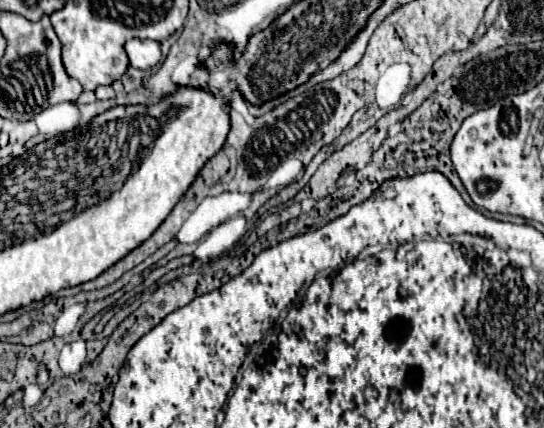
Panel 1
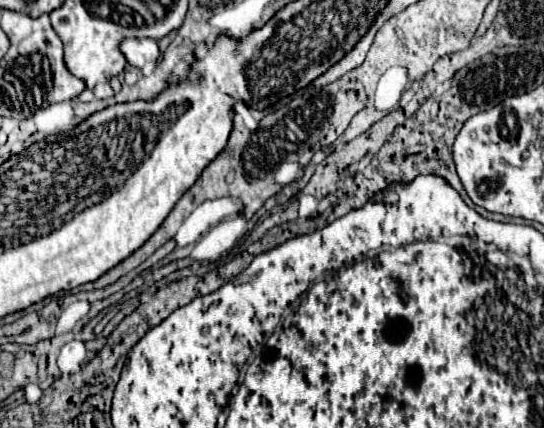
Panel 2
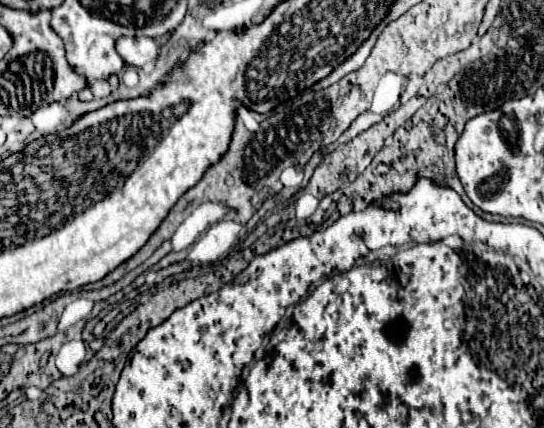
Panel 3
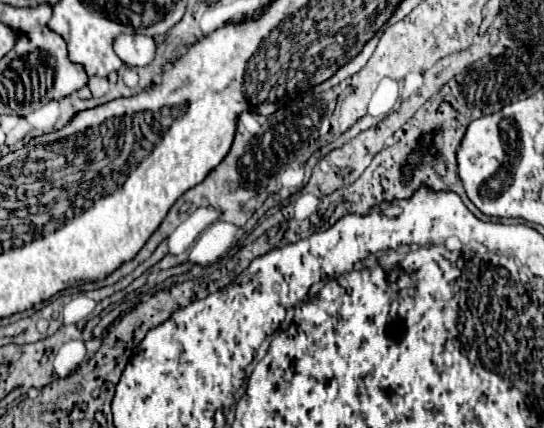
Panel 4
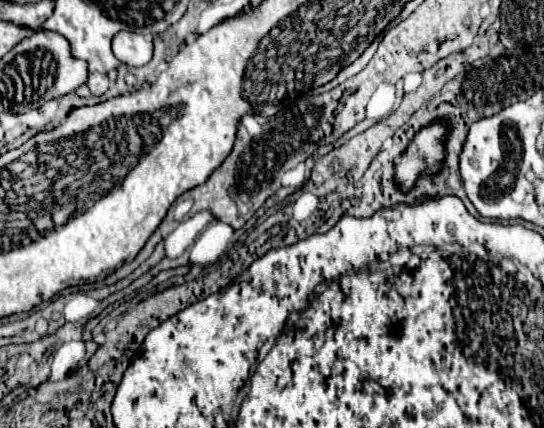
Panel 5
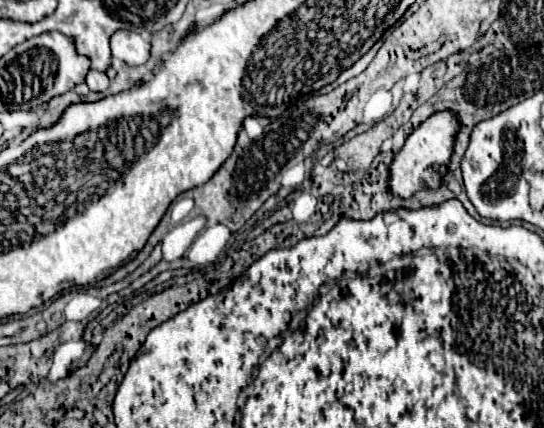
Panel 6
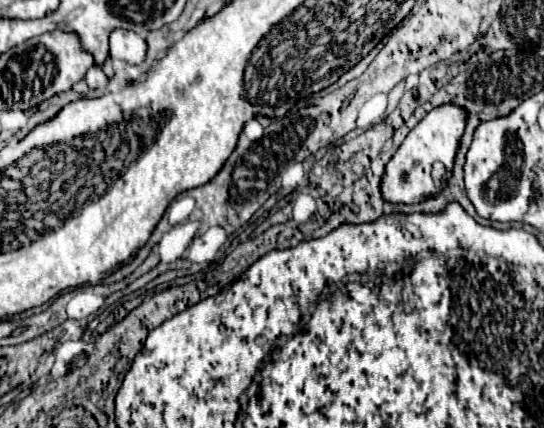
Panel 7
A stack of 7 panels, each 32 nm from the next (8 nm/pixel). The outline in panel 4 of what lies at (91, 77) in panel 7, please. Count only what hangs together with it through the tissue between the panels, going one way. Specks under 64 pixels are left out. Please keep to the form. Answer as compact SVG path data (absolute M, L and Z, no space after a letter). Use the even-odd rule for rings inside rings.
M92 76L92 78L88 80L88 88L90 88L90 92L92 92L92 96L94 96L94 98L104 96L104 94L108 92L108 78Z

